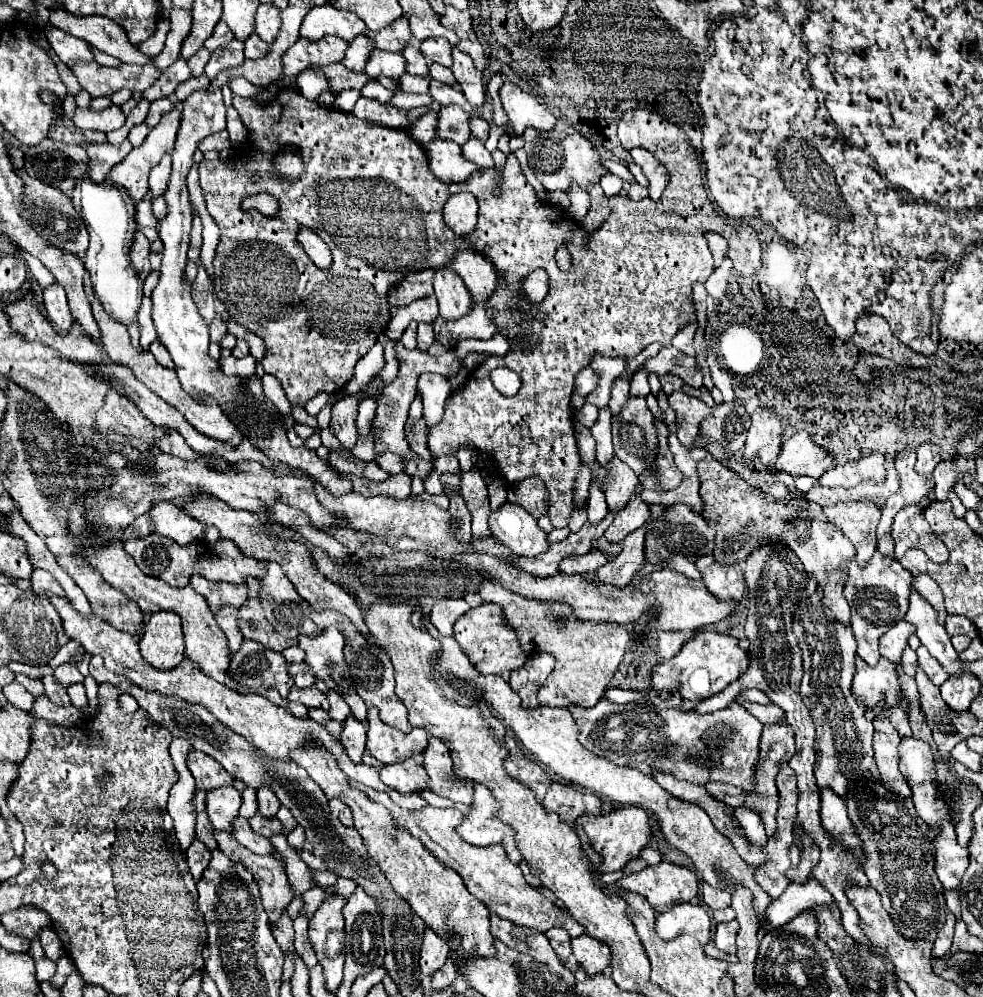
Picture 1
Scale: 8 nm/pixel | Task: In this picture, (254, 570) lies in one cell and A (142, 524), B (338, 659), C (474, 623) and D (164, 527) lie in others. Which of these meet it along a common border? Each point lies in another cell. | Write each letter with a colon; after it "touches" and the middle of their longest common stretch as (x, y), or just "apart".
A: touches (138, 537)
B: apart
C: apart
D: touches (175, 540)

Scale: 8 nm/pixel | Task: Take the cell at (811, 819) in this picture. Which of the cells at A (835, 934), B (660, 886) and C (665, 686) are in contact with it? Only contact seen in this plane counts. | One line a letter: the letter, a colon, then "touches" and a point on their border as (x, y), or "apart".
A: touches (843, 926)
B: apart
C: touches (732, 681)

